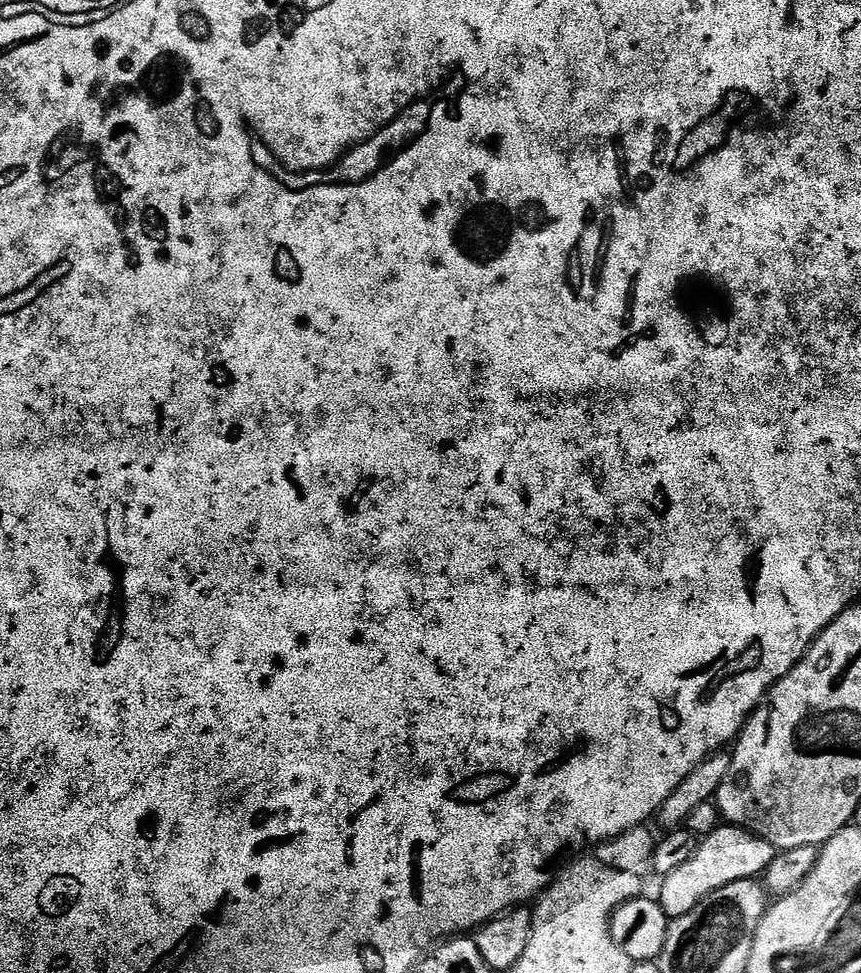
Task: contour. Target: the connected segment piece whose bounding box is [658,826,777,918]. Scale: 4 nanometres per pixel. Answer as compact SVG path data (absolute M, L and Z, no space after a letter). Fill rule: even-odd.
M735 826L718 827L709 836L701 839L700 846L694 858L690 858L690 862L682 862L678 870L659 881L658 899L662 910L669 918L690 914L694 906L701 904L710 894L722 890L722 886L730 886L730 882L739 880L763 877L776 854L777 849L763 836L756 836Z

